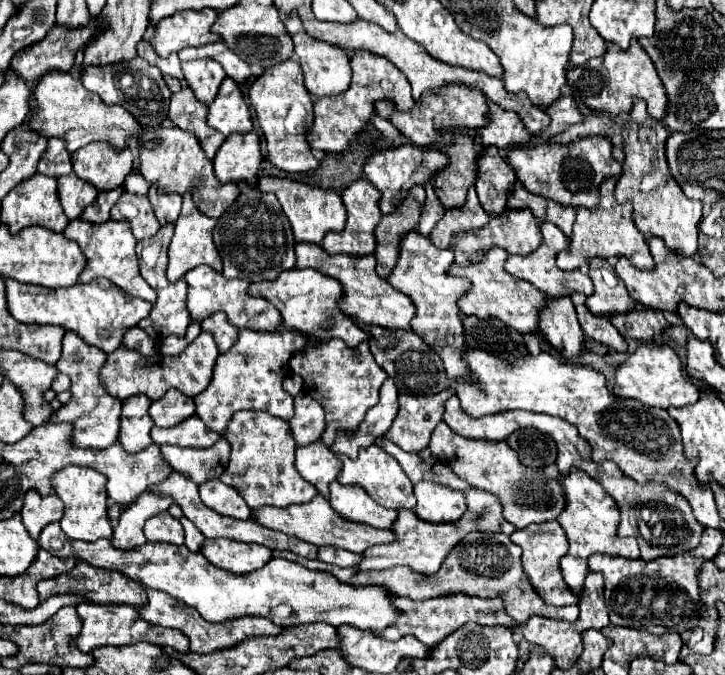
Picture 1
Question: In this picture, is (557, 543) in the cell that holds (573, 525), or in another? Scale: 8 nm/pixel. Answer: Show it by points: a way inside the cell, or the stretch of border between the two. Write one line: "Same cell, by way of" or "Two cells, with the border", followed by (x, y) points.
Two cells, with the border (557, 519), (569, 541), (568, 552), (560, 561), (561, 574), (567, 586), (580, 597)

